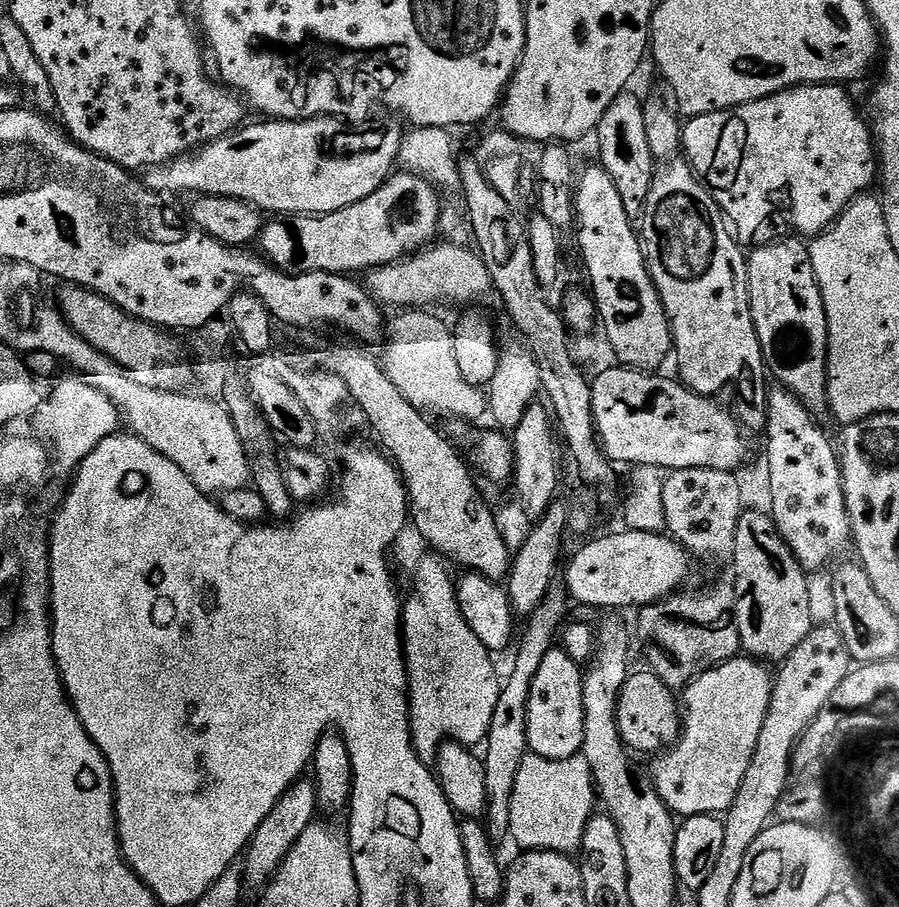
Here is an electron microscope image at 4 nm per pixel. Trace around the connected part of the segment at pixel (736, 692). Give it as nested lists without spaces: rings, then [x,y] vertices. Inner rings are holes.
[[[737,658],[717,665],[696,677],[683,689],[680,739],[663,757],[665,760],[657,766],[654,777],[656,793],[660,795],[665,807],[677,817],[691,818],[727,813],[739,787],[742,786],[742,780],[746,777],[746,770],[754,758],[755,746],[758,745],[758,736],[763,723],[766,722],[774,680],[758,665],[761,663],[752,658],[744,659]]]

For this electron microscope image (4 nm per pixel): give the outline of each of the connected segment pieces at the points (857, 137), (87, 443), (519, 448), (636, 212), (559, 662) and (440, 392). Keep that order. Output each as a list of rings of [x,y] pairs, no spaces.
[[[797,84],[795,88],[787,88],[772,96],[762,98],[758,102],[743,104],[725,112],[715,112],[705,116],[691,117],[682,128],[682,152],[693,172],[712,189],[712,197],[720,203],[724,215],[728,217],[735,235],[747,242],[756,236],[756,231],[771,218],[775,212],[781,212],[804,238],[815,238],[835,224],[836,219],[844,213],[848,205],[858,196],[865,195],[872,183],[878,180],[878,145],[874,139],[873,129],[866,119],[865,113],[856,109],[854,101],[848,97],[847,87],[838,84]]]
[[[73,374],[74,376],[64,376],[60,381],[57,382],[56,385],[52,388],[52,393],[47,393],[46,399],[42,404],[42,412],[44,408],[44,428],[48,431],[48,440],[47,443],[50,445],[51,451],[54,453],[54,464],[61,468],[62,471],[71,473],[73,470],[79,468],[80,464],[84,459],[89,456],[89,454],[94,450],[94,446],[98,446],[98,442],[102,442],[107,436],[113,436],[113,434],[118,431],[122,424],[122,413],[119,408],[116,407],[116,404],[112,400],[111,396],[108,395],[107,392],[104,391],[103,388],[97,386],[92,382],[91,379],[85,378],[80,374]]]
[[[543,403],[532,404],[522,418],[521,424],[514,430],[511,442],[514,457],[514,485],[516,484],[516,492],[520,495],[520,504],[532,522],[539,522],[547,515],[549,508],[557,499],[556,487],[560,484],[562,444],[558,439],[551,411]]]
[[[625,90],[612,103],[610,110],[602,114],[599,136],[599,163],[614,178],[614,186],[618,186],[618,194],[622,194],[622,206],[626,206],[626,214],[633,222],[639,221],[644,214],[646,198],[650,198],[652,180],[658,171],[658,162],[652,156],[650,142],[646,138],[644,100],[641,97],[631,96],[631,91]]]
[[[563,650],[550,651],[542,660],[526,712],[528,751],[537,761],[565,762],[581,755],[586,734],[584,677],[581,665],[576,664]]]
[[[404,310],[401,316],[391,317],[386,328],[388,345],[382,352],[382,363],[390,382],[406,394],[418,411],[425,414],[437,412],[440,416],[457,416],[460,420],[476,420],[489,411],[485,393],[462,376],[454,355],[453,329],[448,328],[428,310]]]

